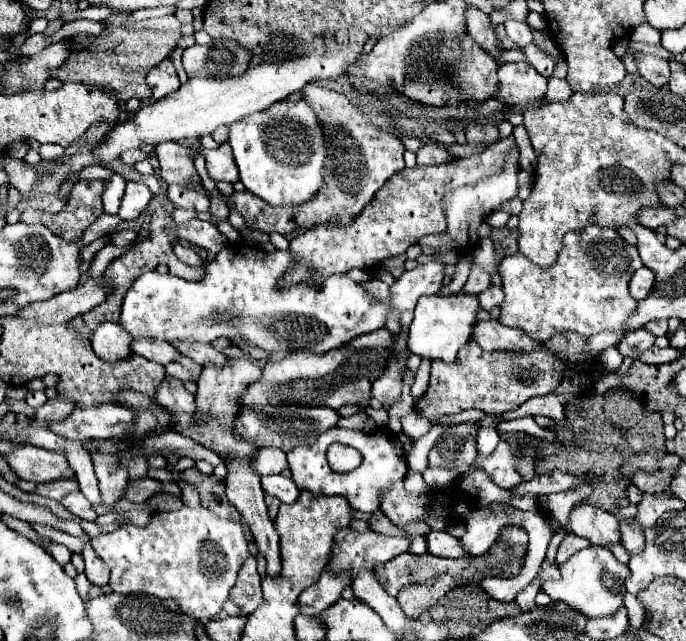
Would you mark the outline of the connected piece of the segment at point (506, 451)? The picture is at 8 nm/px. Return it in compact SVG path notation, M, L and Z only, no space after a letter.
M499 442L499 446L489 456L477 456L469 470L465 470L461 478L473 474L475 470L483 470L499 488L511 490L523 482L523 476L517 472L517 456L511 452L507 442Z

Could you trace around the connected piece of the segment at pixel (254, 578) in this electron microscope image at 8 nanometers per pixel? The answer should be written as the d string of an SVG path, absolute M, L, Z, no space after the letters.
M249 556L239 570L237 582L231 588L229 598L225 600L221 612L215 620L223 620L229 616L249 616L261 604L261 576L257 572L255 556Z

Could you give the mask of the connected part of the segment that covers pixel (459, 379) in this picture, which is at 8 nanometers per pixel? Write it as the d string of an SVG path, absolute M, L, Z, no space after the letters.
M471 340L459 350L455 362L431 362L429 388L417 402L417 412L427 420L435 420L445 414L457 414L469 408L477 408L491 416L501 416L519 408L529 398L553 392L561 384L565 370L565 360L557 358L545 346L539 346L531 352L487 352Z

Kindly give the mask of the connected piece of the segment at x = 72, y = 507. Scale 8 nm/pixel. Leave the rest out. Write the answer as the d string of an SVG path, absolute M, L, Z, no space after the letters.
M71 492L71 494L67 494L61 504L63 504L71 514L79 516L81 520L89 520L89 522L95 522L95 520L97 520L95 508L91 506L91 502L89 502L81 492Z

